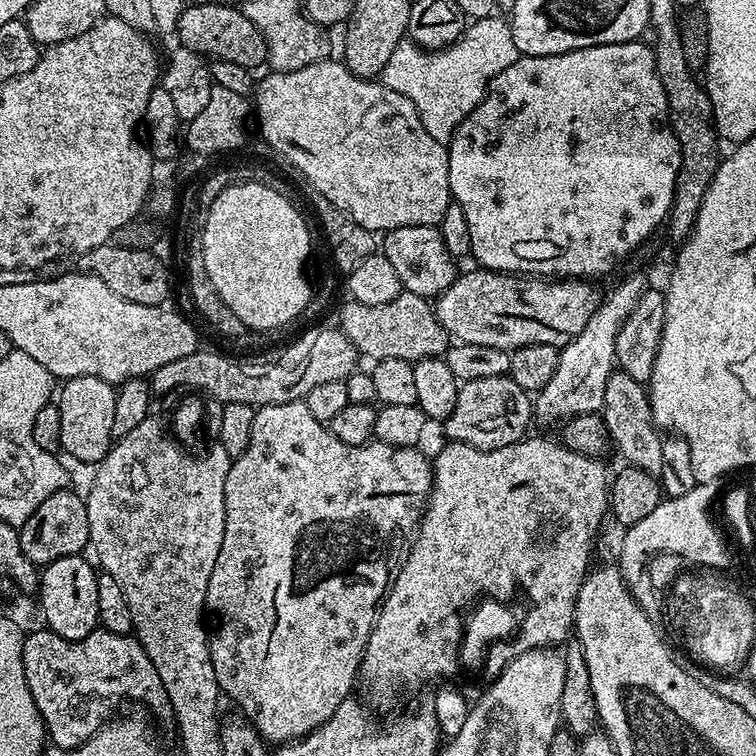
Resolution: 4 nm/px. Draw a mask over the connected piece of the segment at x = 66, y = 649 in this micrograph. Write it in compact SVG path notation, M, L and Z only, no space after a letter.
M47 630L28 632L22 646L22 666L25 668L26 686L30 688L38 713L44 719L47 739L57 748L77 748L85 744L99 730L101 723L107 721L117 711L115 708L123 700L145 704L149 708L147 711L157 721L173 719L166 686L162 686L162 678L158 678L154 662L150 662L146 650L135 635L123 636L97 630L86 634L86 638L81 640L67 640Z

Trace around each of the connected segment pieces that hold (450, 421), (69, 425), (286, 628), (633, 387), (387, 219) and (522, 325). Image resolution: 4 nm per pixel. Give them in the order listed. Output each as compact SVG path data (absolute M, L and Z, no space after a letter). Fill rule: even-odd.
M509 375L494 378L474 378L461 383L458 402L442 422L449 441L474 446L483 452L498 450L529 435L528 423L534 420L534 400Z
M75 376L74 378L63 381L62 387L64 389L61 392L59 389L58 392L58 403L60 413L62 414L62 438L60 439L60 447L63 451L75 456L75 458L80 458L84 462L97 465L103 460L108 449L114 443L111 426L114 421L116 388L105 382L102 378L94 378L93 376Z
M291 400L290 402L271 404L265 408L256 409L254 430L250 430L250 446L246 446L246 450L242 450L242 454L233 459L230 470L226 474L226 530L222 534L222 550L218 550L218 562L214 562L214 574L210 574L206 608L210 613L211 619L212 616L216 619L216 625L211 625L208 642L210 646L210 662L214 662L214 678L218 678L218 686L221 693L227 699L229 696L245 712L241 713L246 717L248 723L264 737L265 741L291 742L302 739L303 736L310 734L318 726L325 724L334 714L334 710L338 710L338 706L342 706L342 702L353 695L352 687L355 686L356 680L358 684L358 677L361 675L360 664L364 660L366 644L370 642L370 634L376 625L376 613L384 597L388 594L390 577L399 569L415 537L416 529L424 515L424 509L428 507L428 497L432 495L432 460L429 457L424 457L420 451L419 447L403 448L402 446L390 446L378 439L373 439L362 446L350 446L346 442L342 442L342 438L335 436L325 421L314 418L314 414L310 414L310 410L306 407L303 400Z
M614 370L606 378L606 398L602 415L606 422L608 438L613 449L620 451L625 465L646 470L659 477L662 470L662 446L665 437L661 429L652 423L652 411L645 385L638 383L630 374Z
M329 58L319 60L310 66L302 66L302 70L289 72L269 71L264 81L257 83L254 88L254 116L260 119L259 139L263 140L269 149L281 152L306 179L312 183L314 191L327 203L333 204L338 210L346 213L359 226L375 234L383 233L389 228L402 226L436 226L439 225L442 214L446 214L446 206L453 203L450 190L450 170L448 169L448 150L430 134L426 134L426 126L422 126L422 118L418 118L418 110L414 110L414 102L398 94L398 90L390 90L376 78L361 78L353 74L339 59Z
M479 266L473 267L473 272L461 271L457 275L456 280L450 285L445 292L441 292L435 297L434 309L438 322L447 330L449 337L453 341L462 344L473 344L474 346L490 346L491 348L500 348L506 353L511 353L513 349L524 346L532 346L535 343L545 343L546 346L552 346L561 349L564 345L569 344L574 338L578 338L578 334L582 334L582 330L586 326L586 322L590 322L590 314L594 314L594 310L598 310L602 299L602 292L595 288L595 283L581 282L576 278L541 278L531 274L513 274L511 272L489 272L487 268Z

